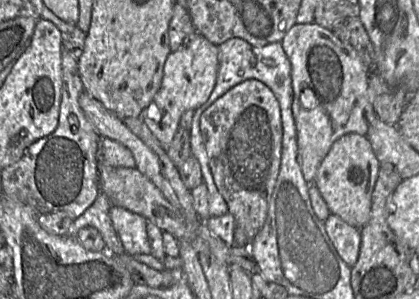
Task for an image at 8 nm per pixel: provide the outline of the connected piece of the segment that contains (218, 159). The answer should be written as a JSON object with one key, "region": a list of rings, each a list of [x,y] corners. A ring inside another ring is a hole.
{"region":[[[247,79],[232,87],[202,113],[200,131],[214,183],[227,204],[227,212],[235,219],[235,231],[237,228],[243,229],[251,243],[266,219],[280,169],[282,123],[279,102],[263,82]]]}

